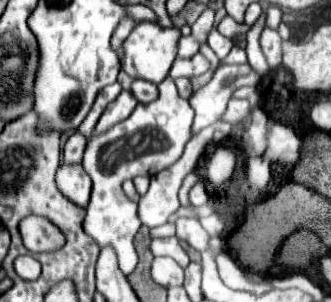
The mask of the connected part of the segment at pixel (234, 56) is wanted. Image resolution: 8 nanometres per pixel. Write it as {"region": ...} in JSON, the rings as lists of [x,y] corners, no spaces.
{"region":[[[233,47],[229,53],[229,55],[222,60],[221,63],[236,63],[236,64],[244,64],[247,63],[247,55],[246,51],[244,49],[238,48],[238,47]]]}

